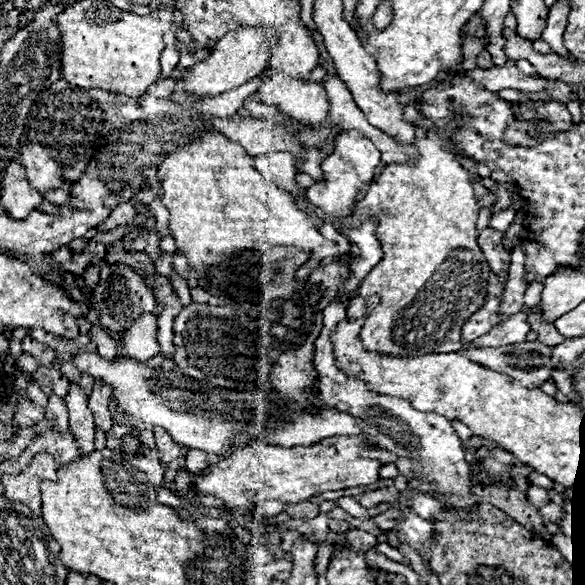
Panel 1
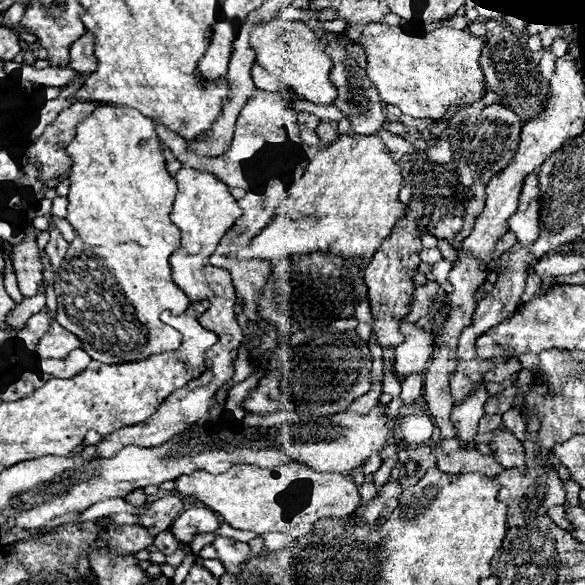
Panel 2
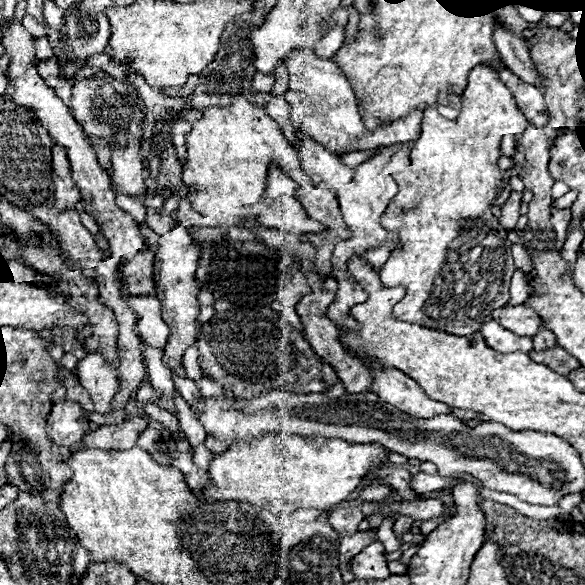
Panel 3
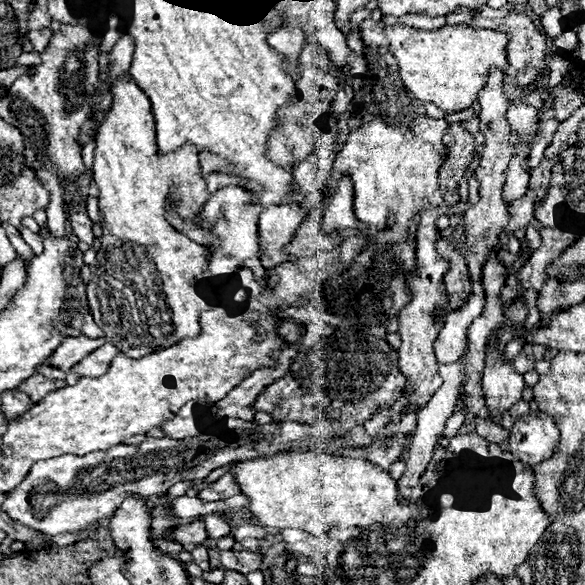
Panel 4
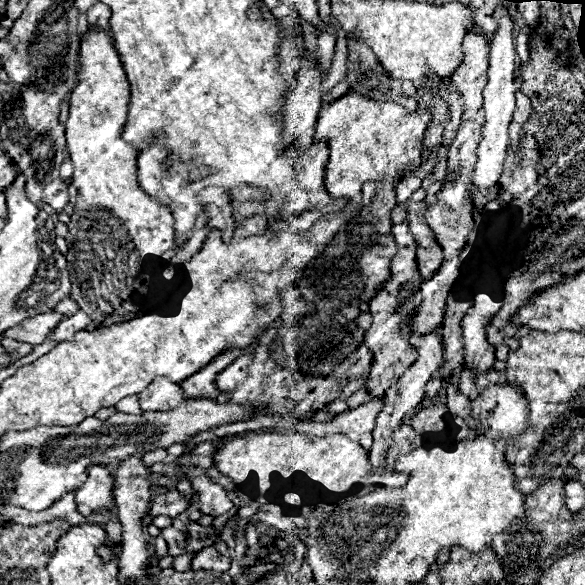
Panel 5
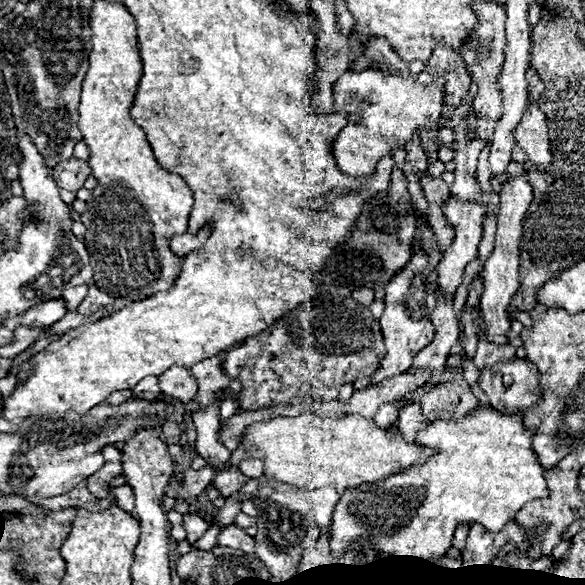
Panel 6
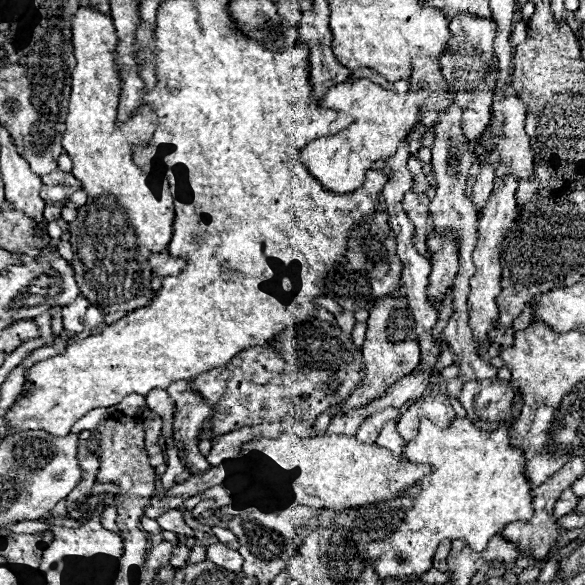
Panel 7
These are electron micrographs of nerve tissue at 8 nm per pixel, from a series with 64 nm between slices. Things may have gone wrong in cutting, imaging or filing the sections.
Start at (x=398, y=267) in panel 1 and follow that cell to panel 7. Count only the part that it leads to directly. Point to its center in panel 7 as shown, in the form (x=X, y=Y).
(x=129, y=215)

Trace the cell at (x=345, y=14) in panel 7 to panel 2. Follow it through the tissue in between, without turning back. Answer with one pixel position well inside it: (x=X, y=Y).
(x=423, y=73)

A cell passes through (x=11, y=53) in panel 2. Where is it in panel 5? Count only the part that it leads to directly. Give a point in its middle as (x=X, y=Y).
(x=16, y=6)

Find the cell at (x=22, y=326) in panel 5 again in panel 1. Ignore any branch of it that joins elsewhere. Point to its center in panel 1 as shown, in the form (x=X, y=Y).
(x=482, y=320)

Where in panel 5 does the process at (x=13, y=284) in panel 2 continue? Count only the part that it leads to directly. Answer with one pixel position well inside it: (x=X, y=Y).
(x=0, y=207)

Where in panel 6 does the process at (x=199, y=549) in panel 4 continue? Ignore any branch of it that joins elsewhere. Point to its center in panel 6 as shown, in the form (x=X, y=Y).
(x=197, y=527)

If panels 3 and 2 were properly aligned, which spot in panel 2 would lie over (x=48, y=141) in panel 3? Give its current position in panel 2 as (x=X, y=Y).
(x=540, y=168)

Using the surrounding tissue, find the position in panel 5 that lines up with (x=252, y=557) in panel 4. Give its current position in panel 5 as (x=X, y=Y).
(x=222, y=531)

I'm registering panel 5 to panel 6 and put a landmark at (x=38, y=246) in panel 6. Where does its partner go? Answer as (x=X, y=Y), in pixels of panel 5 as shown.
(x=22, y=263)

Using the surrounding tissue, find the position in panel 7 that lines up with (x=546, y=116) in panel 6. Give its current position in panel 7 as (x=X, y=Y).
(x=531, y=137)

